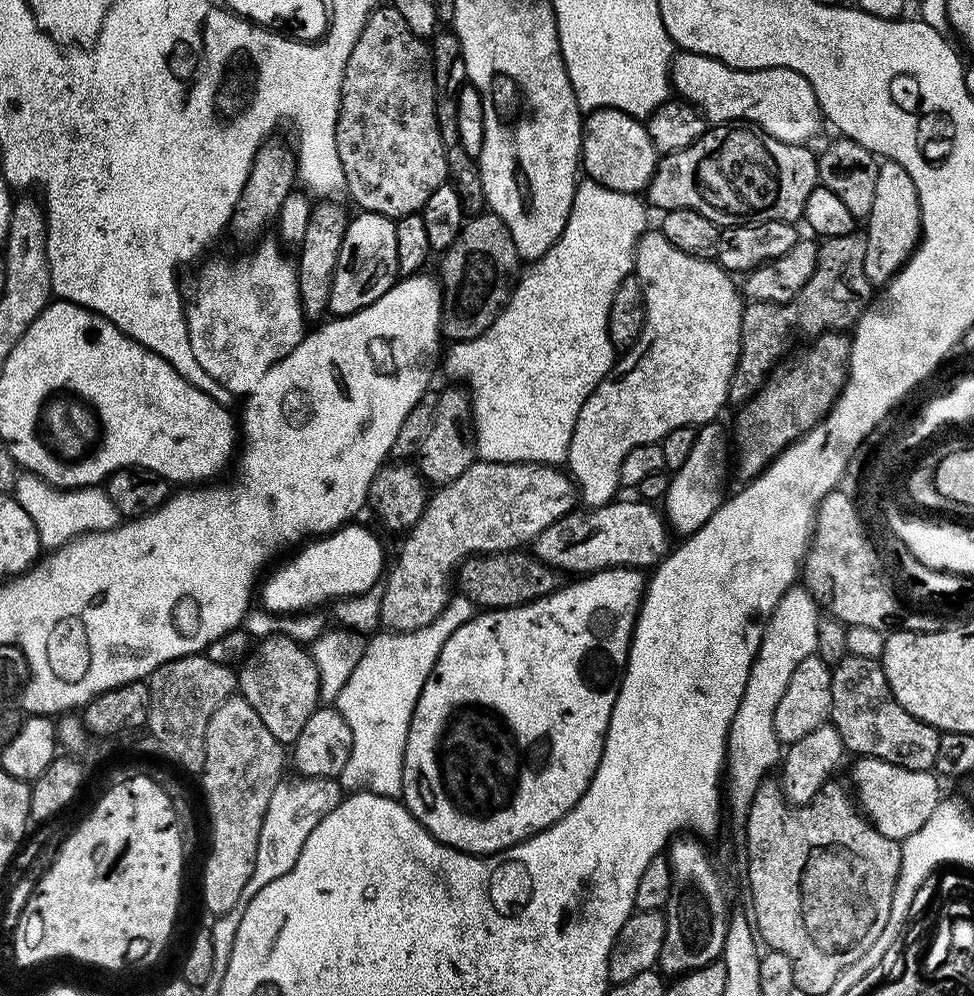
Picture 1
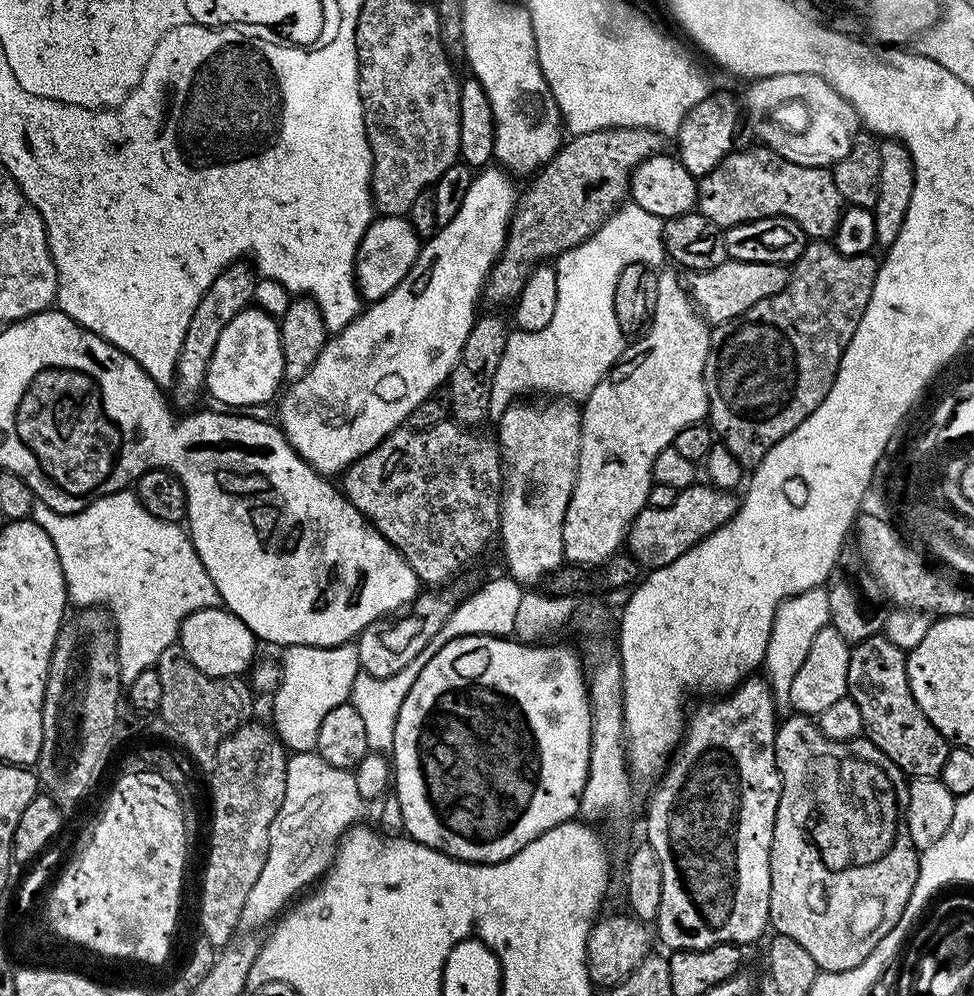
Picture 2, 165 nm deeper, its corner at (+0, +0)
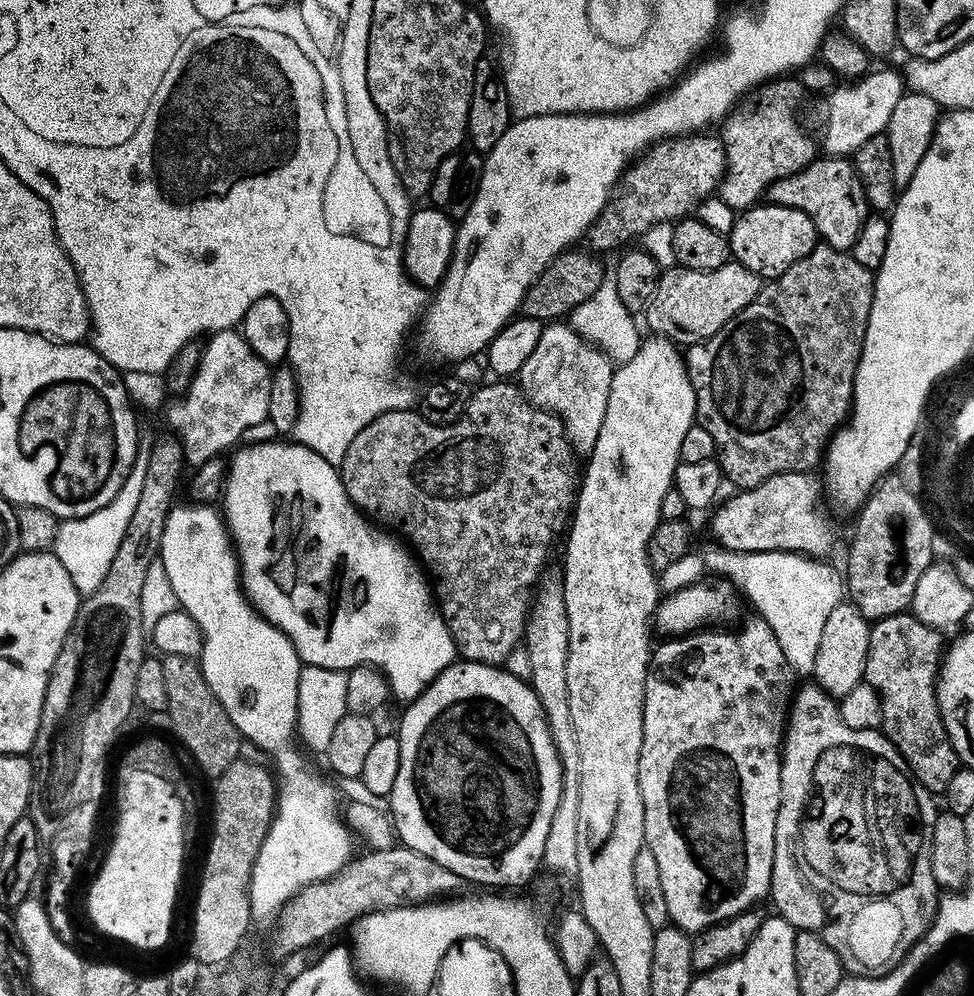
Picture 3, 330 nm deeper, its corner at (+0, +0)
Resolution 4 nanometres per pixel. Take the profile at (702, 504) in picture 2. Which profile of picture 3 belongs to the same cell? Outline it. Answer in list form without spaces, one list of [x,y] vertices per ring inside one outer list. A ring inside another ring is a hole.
[[[812,472],[774,474],[758,486],[727,497],[711,513],[713,541],[728,552],[799,552],[809,558],[827,557],[824,555],[836,544],[836,528],[820,509],[820,492],[822,496],[821,477]]]

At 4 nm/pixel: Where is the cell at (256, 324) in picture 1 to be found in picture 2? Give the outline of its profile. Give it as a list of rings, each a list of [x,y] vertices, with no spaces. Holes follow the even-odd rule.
[[[257,306],[243,308],[232,319],[230,326],[222,330],[218,346],[214,346],[214,358],[210,358],[208,367],[207,395],[212,395],[220,403],[217,405],[232,410],[252,410],[255,404],[264,404],[272,399],[275,401],[284,383],[277,317],[268,315]]]

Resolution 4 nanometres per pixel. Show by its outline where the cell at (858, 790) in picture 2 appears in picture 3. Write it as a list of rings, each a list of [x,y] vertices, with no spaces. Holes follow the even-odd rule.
[[[809,682],[804,689],[797,691],[790,701],[790,711],[786,721],[786,731],[784,733],[784,743],[782,745],[782,759],[780,761],[780,805],[778,806],[778,818],[776,819],[776,833],[774,834],[774,866],[772,867],[772,886],[770,889],[770,900],[776,903],[775,911],[786,922],[790,922],[793,928],[802,932],[818,932],[822,939],[826,942],[826,946],[830,946],[830,950],[834,950],[834,954],[838,954],[838,958],[842,962],[845,973],[853,976],[883,976],[885,972],[891,972],[905,956],[908,951],[916,945],[924,933],[936,919],[936,910],[938,907],[938,885],[934,878],[934,870],[930,870],[930,854],[932,853],[932,835],[934,834],[934,826],[936,825],[936,817],[938,809],[934,801],[933,793],[928,791],[926,786],[922,786],[922,782],[918,782],[918,778],[910,770],[910,766],[902,758],[902,754],[898,754],[898,750],[889,742],[887,736],[880,730],[850,730],[850,726],[846,726],[846,722],[840,720],[840,706],[833,697],[827,692],[820,689],[819,684]]]

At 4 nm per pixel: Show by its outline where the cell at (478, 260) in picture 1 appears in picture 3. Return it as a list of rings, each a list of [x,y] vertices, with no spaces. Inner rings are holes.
[[[685,134],[662,140],[653,144],[639,158],[631,161],[624,169],[620,183],[616,185],[611,196],[608,197],[608,205],[598,214],[598,218],[588,227],[586,233],[587,247],[593,253],[615,253],[633,242],[639,241],[650,230],[650,226],[659,224],[672,224],[683,220],[689,214],[695,213],[697,206],[707,200],[720,187],[720,179],[724,177],[727,168],[724,143],[719,135],[704,136],[708,134]]]

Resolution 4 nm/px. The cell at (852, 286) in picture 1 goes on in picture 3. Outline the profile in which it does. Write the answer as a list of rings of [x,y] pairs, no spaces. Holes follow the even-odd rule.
[[[820,242],[817,243],[813,252],[806,254],[806,258],[794,262],[790,270],[786,270],[775,280],[767,281],[754,298],[754,302],[738,310],[738,314],[734,314],[734,318],[730,318],[730,322],[726,322],[726,326],[718,330],[718,334],[714,334],[708,340],[700,341],[699,344],[693,344],[687,349],[686,363],[688,377],[694,386],[696,420],[714,438],[717,449],[719,449],[720,471],[724,473],[725,481],[731,484],[733,489],[753,488],[766,482],[766,478],[783,472],[812,472],[815,464],[817,467],[821,463],[828,441],[836,435],[837,428],[847,421],[852,410],[854,378],[858,370],[860,355],[864,352],[864,339],[875,293],[876,278],[873,269],[862,266],[862,262],[853,258],[851,251],[834,250],[829,244]]]

